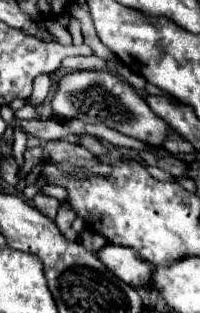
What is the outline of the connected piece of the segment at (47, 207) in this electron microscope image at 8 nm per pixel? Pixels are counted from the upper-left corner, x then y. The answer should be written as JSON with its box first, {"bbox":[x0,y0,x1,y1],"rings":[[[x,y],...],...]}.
{"bbox":[33,193,59,219],"rings":[[[37,193],[37,195],[33,197],[33,205],[35,205],[43,215],[47,215],[47,217],[51,217],[51,219],[55,219],[57,209],[59,209],[59,201],[53,199],[53,197],[49,197],[49,195],[45,195],[45,193]]]}

